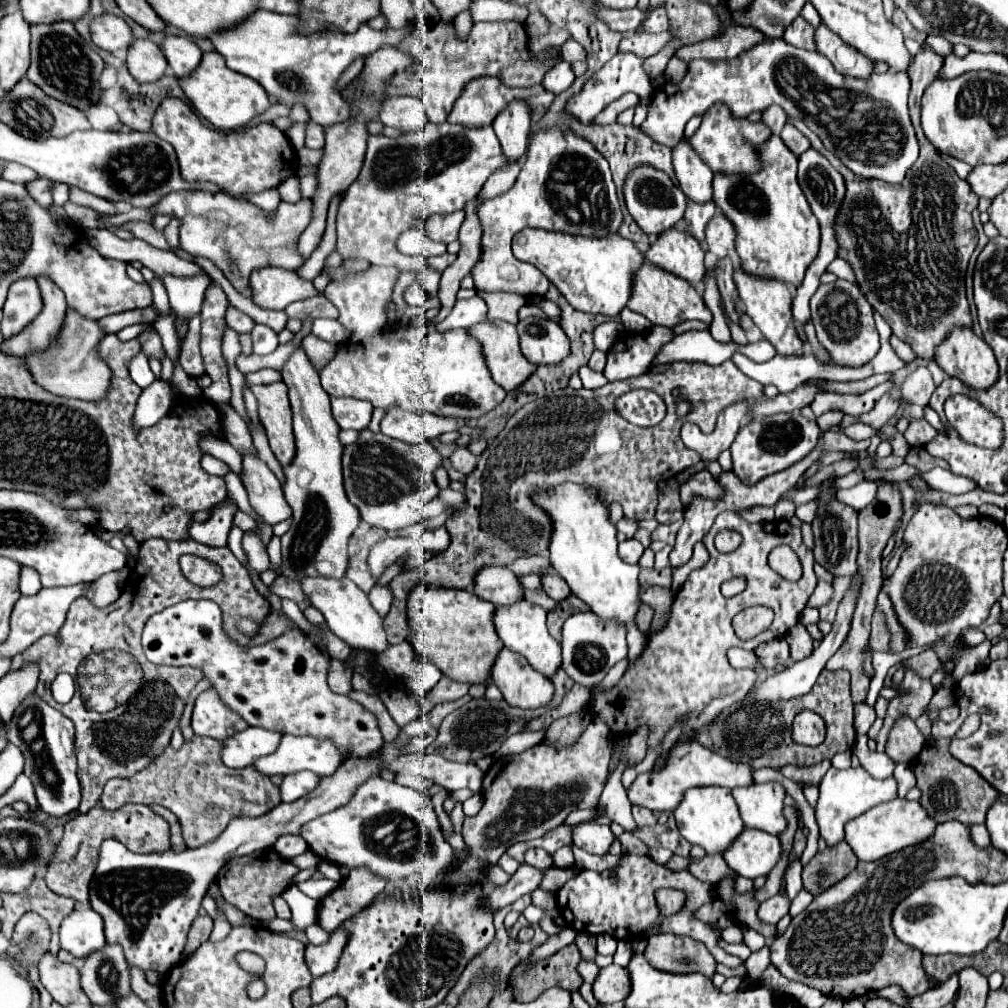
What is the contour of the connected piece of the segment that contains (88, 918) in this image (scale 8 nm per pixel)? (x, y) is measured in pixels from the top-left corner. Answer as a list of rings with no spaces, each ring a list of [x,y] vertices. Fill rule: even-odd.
[[[87,904],[83,908],[75,908],[59,928],[61,948],[71,952],[77,958],[85,958],[91,950],[99,950],[105,946],[103,934],[103,918]]]

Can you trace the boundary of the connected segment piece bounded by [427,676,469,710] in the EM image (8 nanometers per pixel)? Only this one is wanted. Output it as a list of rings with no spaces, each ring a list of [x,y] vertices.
[[[443,676],[439,680],[439,684],[435,686],[435,690],[429,694],[429,700],[427,700],[427,710],[433,706],[433,704],[439,704],[443,700],[457,700],[461,696],[465,696],[469,692],[469,684],[463,684],[463,682],[457,682],[457,680],[451,680],[447,676]]]

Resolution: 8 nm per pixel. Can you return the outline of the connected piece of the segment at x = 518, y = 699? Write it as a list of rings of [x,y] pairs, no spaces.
[[[503,648],[491,666],[491,682],[503,692],[505,700],[517,708],[541,708],[553,698],[549,678],[533,670],[519,654]]]

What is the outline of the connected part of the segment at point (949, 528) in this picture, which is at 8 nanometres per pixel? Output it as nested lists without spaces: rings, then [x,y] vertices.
[[[921,504],[915,516],[911,518],[909,526],[905,528],[905,542],[909,542],[909,548],[901,556],[901,562],[897,570],[885,580],[883,590],[889,594],[899,622],[905,626],[909,634],[911,646],[925,646],[935,642],[937,638],[945,638],[941,646],[935,648],[937,654],[947,654],[949,658],[955,658],[955,670],[953,670],[953,682],[959,682],[959,678],[977,670],[977,664],[987,658],[991,642],[983,641],[975,650],[957,650],[957,638],[963,632],[963,616],[971,614],[989,614],[989,608],[997,598],[1003,594],[1003,552],[1005,552],[1005,526],[999,522],[991,522],[991,518],[971,518],[963,520],[955,514],[955,510],[939,504]]]

